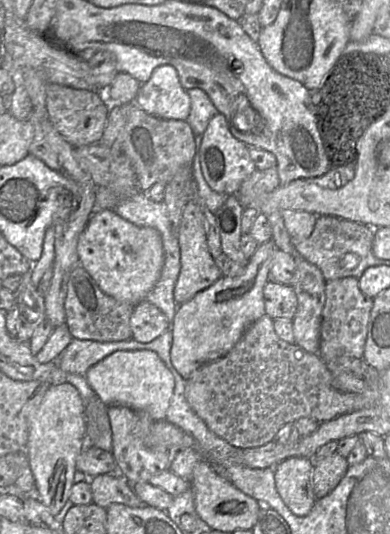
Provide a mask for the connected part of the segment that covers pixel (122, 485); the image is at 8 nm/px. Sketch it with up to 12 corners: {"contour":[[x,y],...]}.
{"contour":[[102,474],[89,480],[93,503],[144,506],[125,478]]}

